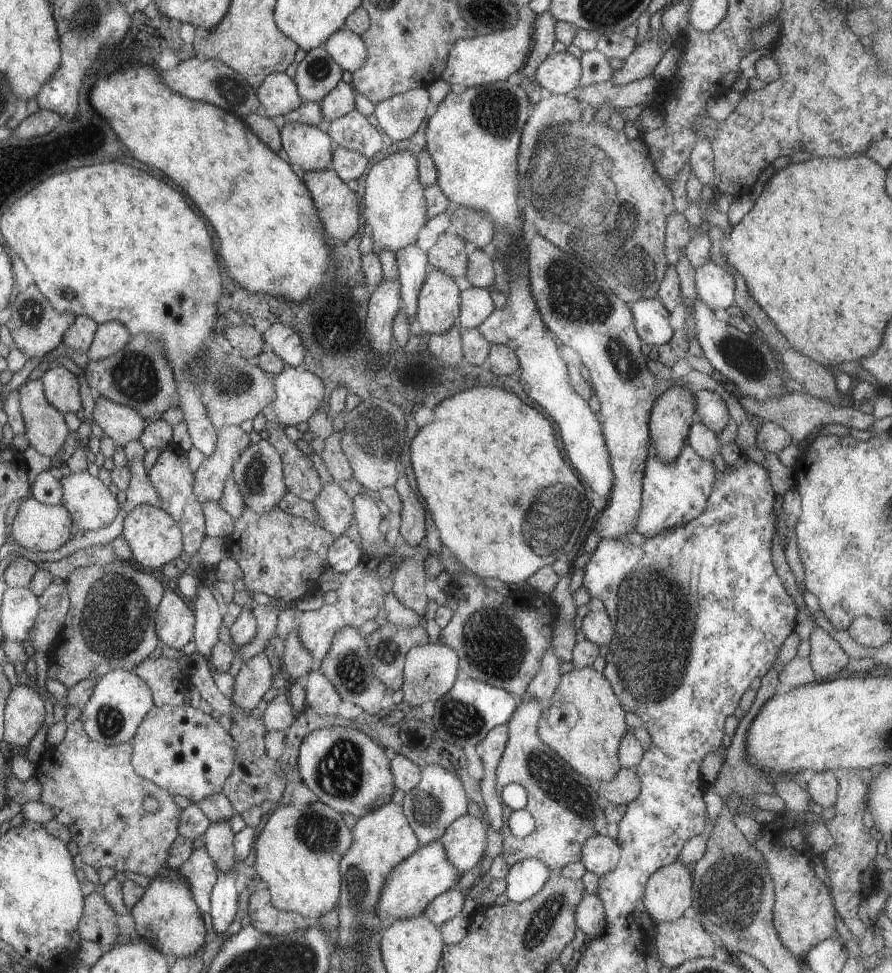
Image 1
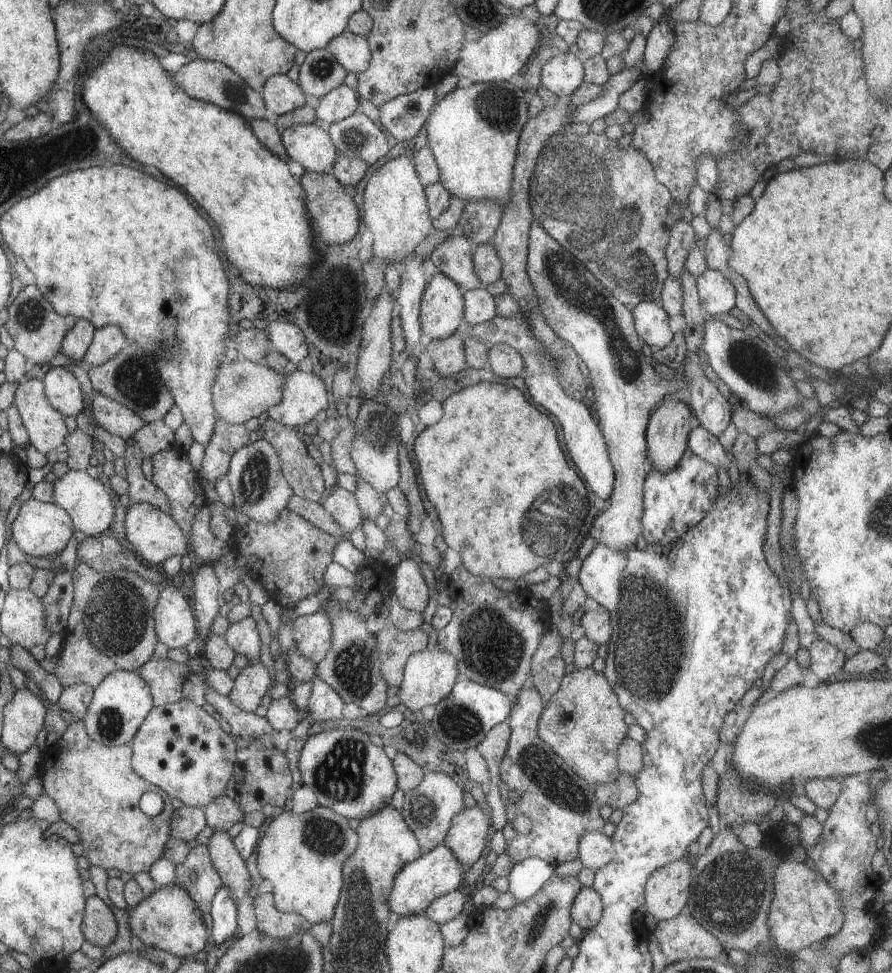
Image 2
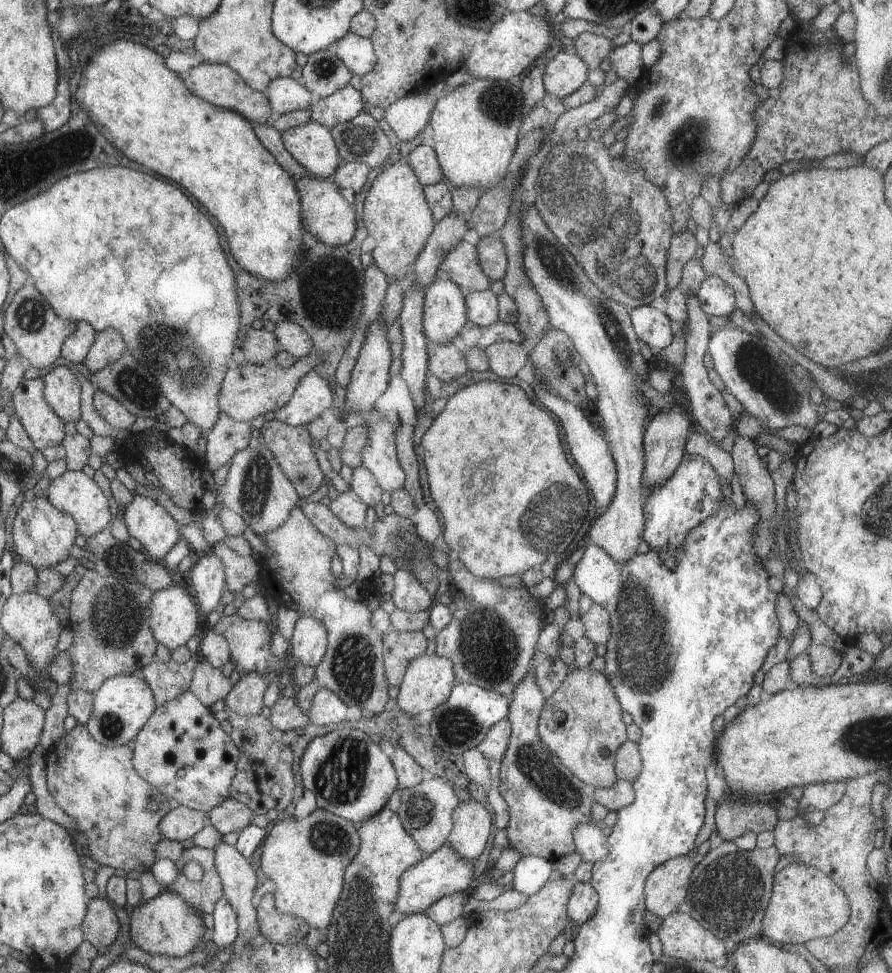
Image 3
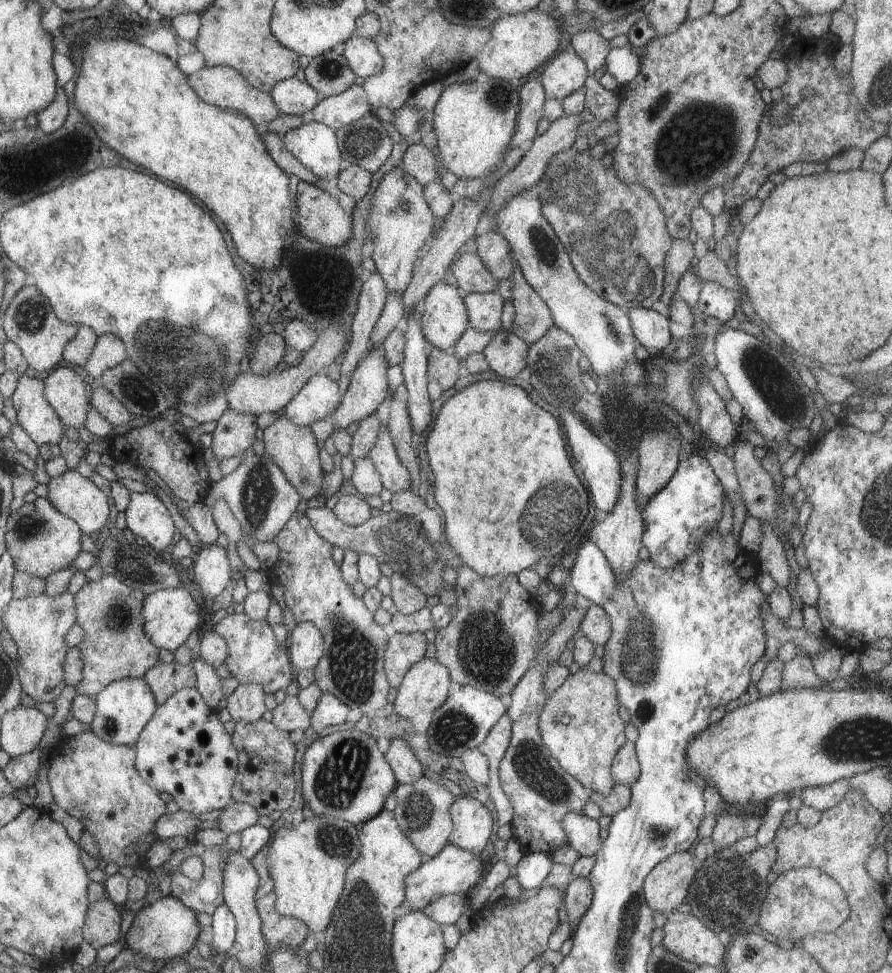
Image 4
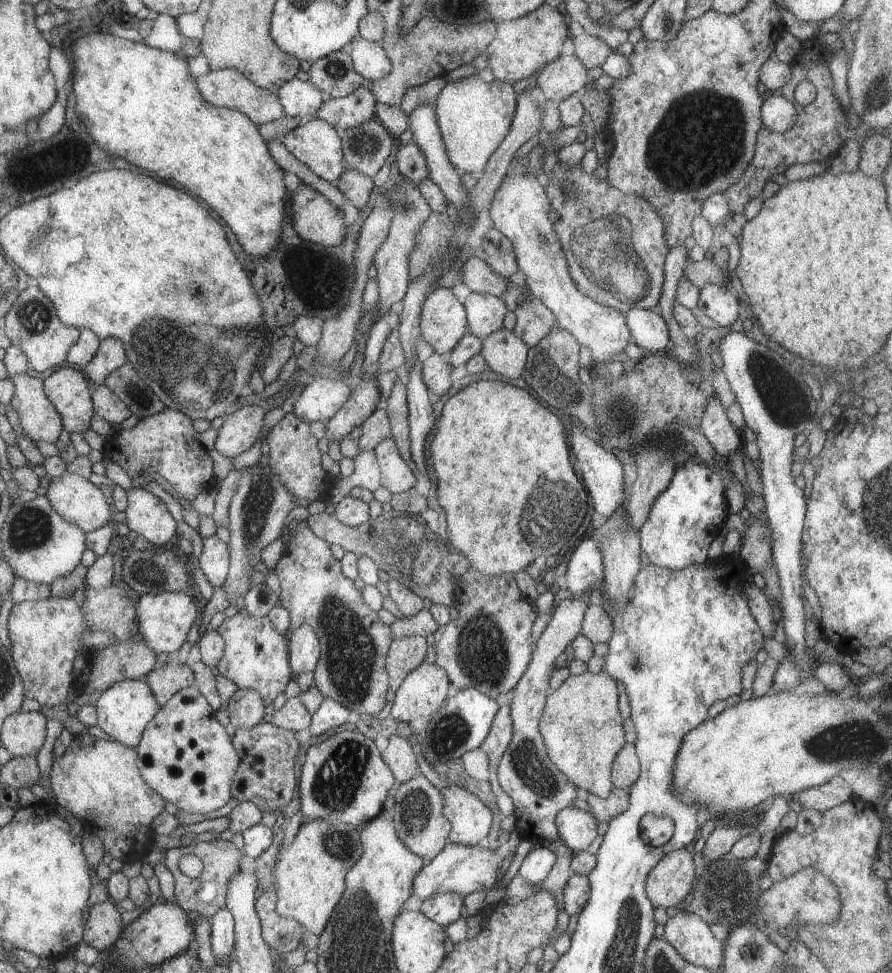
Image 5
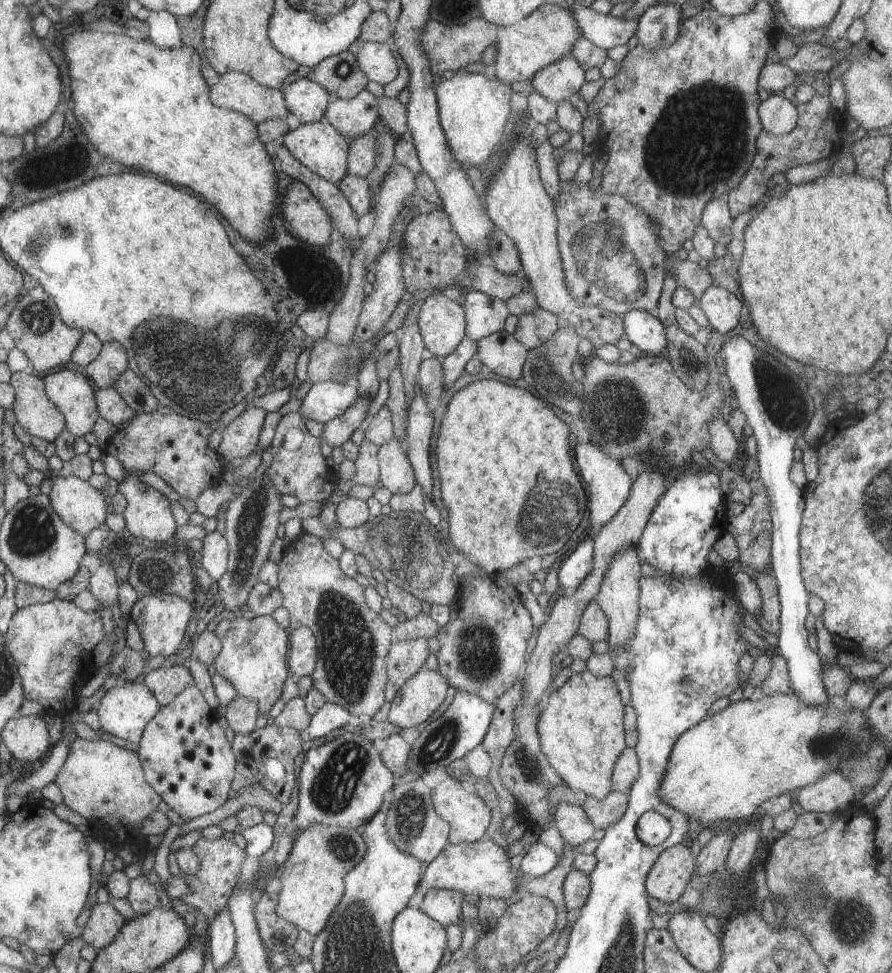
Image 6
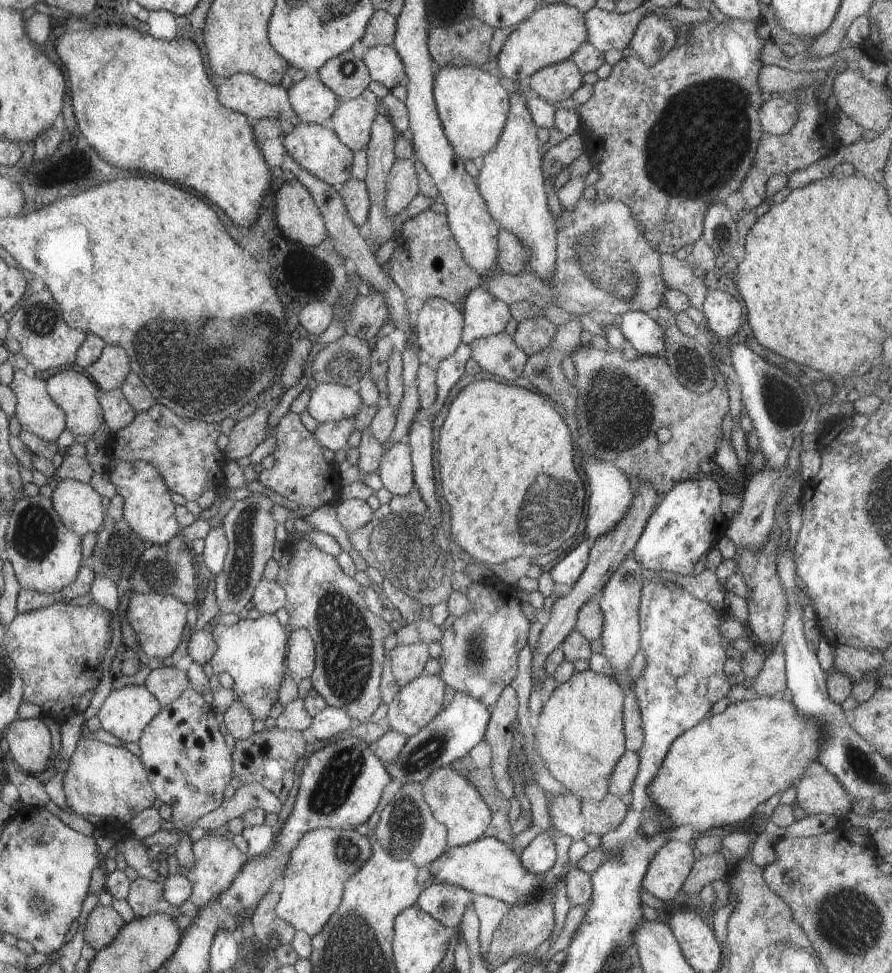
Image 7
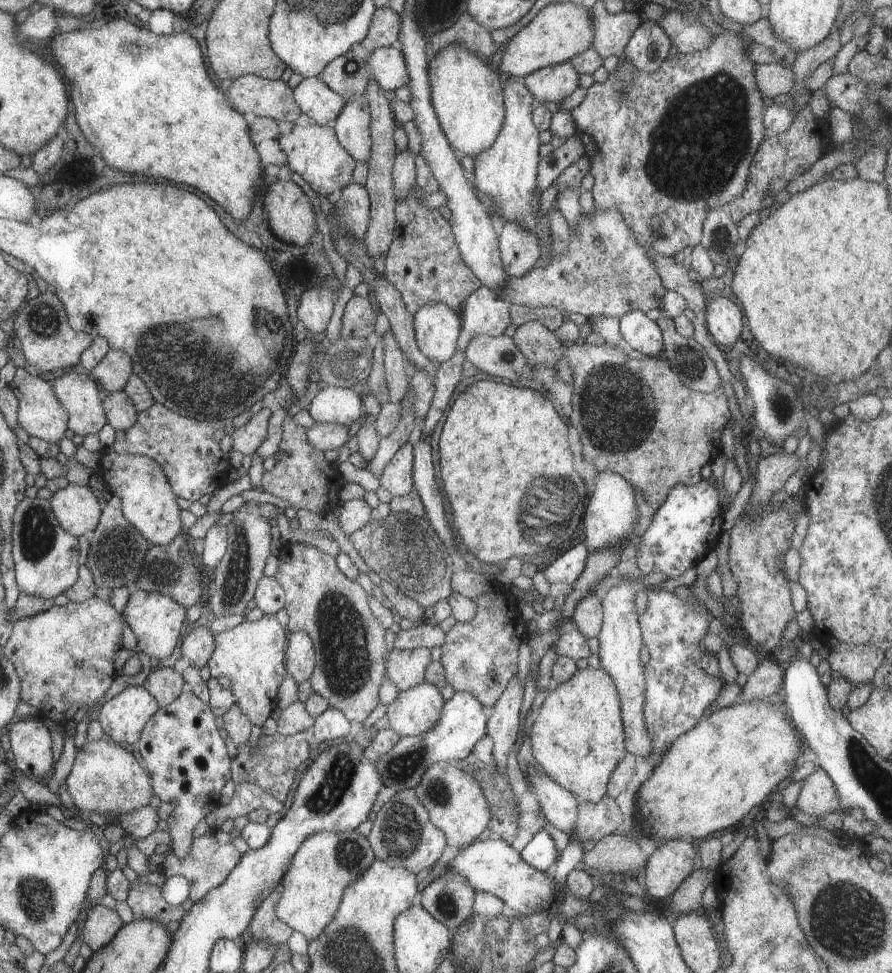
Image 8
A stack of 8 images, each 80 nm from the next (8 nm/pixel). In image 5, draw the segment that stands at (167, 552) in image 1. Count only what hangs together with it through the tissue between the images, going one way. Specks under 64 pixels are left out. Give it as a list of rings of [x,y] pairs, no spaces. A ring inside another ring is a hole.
[[[130,488],[126,508],[126,524],[135,536],[144,538],[154,546],[163,548],[176,534],[176,520],[150,490]]]

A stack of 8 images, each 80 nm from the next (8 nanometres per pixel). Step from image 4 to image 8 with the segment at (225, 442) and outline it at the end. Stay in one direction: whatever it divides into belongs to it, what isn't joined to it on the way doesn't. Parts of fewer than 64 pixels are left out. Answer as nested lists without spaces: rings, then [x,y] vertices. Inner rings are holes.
[[[261,409],[257,414],[251,416],[246,424],[236,429],[231,436],[233,449],[242,452],[245,456],[250,455],[252,457],[268,436],[268,419],[270,416],[270,409]]]

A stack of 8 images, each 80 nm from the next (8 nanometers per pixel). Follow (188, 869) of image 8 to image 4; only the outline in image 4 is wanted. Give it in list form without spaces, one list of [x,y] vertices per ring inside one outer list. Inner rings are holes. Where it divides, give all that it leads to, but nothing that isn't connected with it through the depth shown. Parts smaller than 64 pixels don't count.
[[[202,843],[189,844],[182,850],[176,850],[172,854],[172,858],[165,862],[166,868],[170,870],[170,877],[172,878],[171,896],[182,900],[184,906],[190,907],[196,913],[206,913],[210,916],[215,914],[215,911],[224,904],[223,900],[223,867],[224,860],[228,857],[228,846],[220,844],[220,846],[203,846]],[[197,857],[202,860],[203,876],[200,880],[188,878],[182,872],[182,863],[188,858]]]

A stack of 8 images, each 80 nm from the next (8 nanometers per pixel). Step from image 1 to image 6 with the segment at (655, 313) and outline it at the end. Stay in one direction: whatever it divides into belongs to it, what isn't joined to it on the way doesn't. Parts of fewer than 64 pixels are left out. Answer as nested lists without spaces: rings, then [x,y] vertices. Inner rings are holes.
[[[640,309],[629,310],[623,316],[625,336],[646,355],[665,354],[667,334],[664,325],[648,311]]]

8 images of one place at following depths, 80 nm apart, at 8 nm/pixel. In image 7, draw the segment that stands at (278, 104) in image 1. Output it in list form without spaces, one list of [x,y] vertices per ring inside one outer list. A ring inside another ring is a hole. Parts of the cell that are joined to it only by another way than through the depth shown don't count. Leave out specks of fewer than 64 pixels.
[[[306,76],[288,90],[299,122],[327,125],[338,107],[335,91],[317,76]]]

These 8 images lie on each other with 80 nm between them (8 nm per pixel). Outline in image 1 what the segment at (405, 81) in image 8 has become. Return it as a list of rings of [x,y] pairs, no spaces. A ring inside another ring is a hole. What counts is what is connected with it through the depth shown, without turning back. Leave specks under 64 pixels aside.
[[[342,28],[338,33],[332,35],[324,44],[324,48],[343,71],[356,72],[368,60],[367,46],[360,35],[346,28]]]

